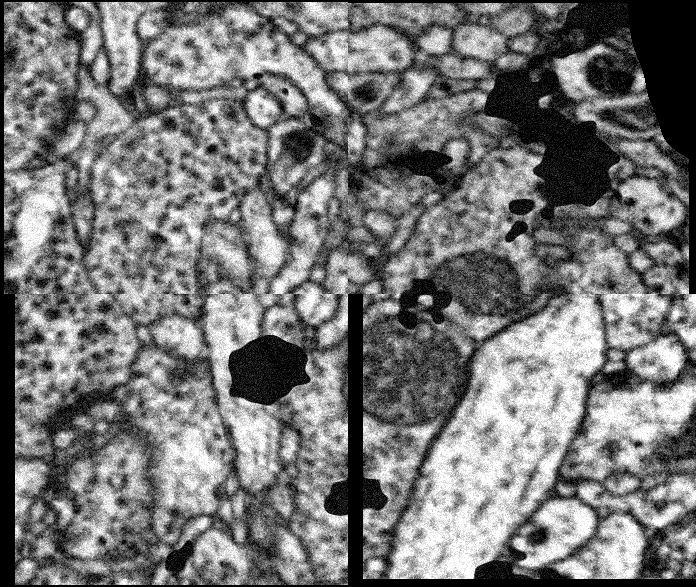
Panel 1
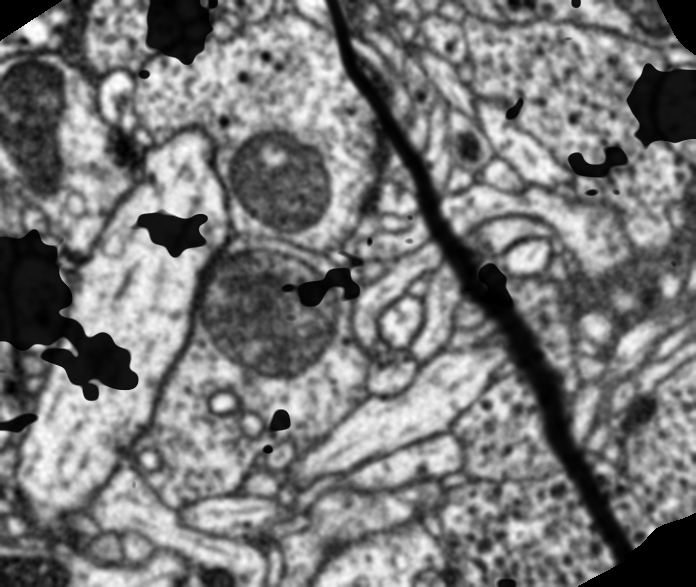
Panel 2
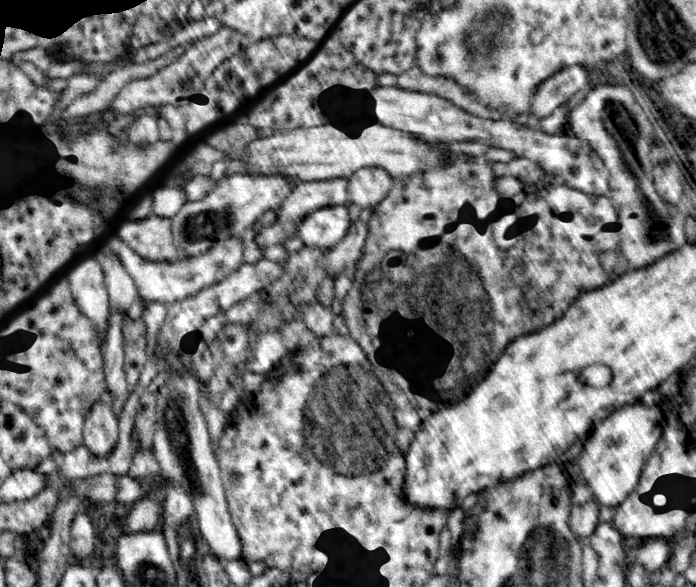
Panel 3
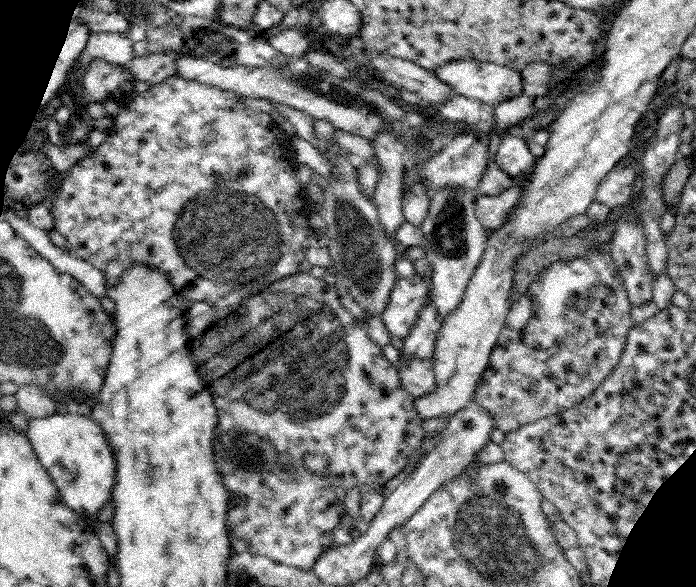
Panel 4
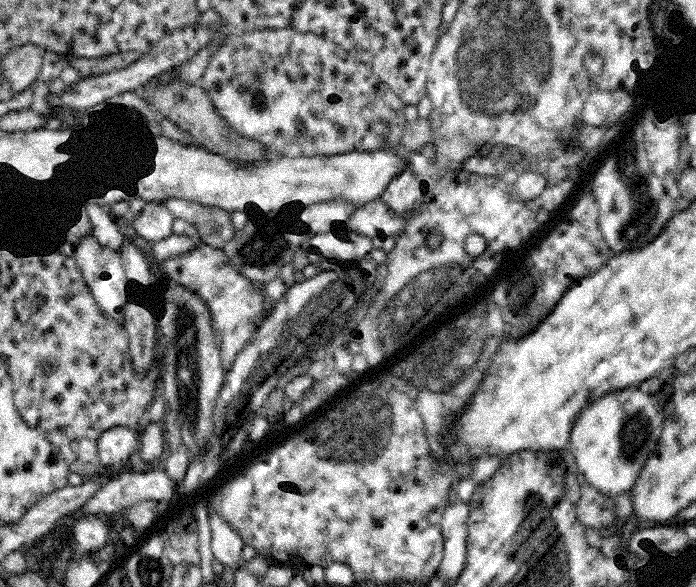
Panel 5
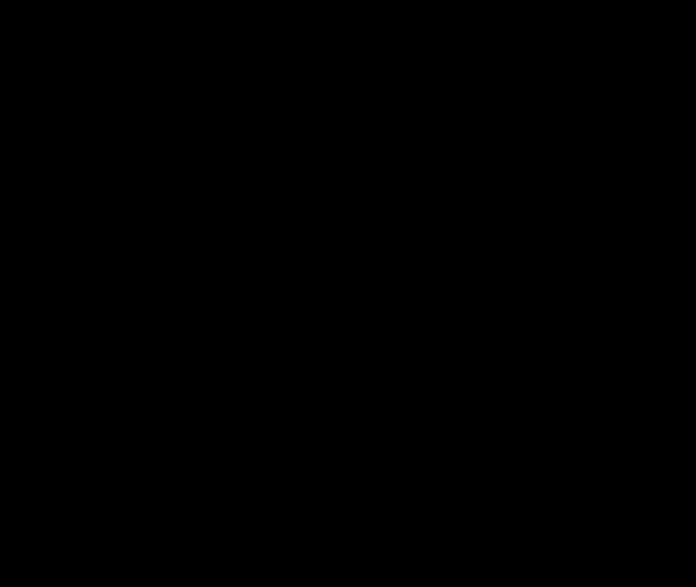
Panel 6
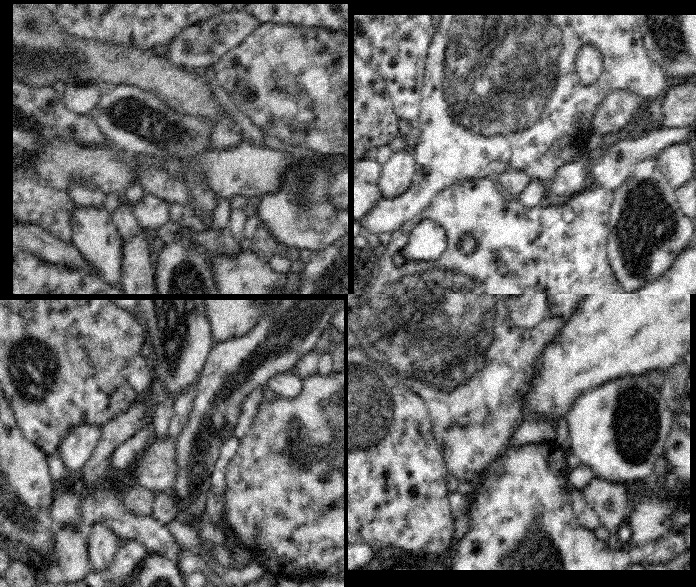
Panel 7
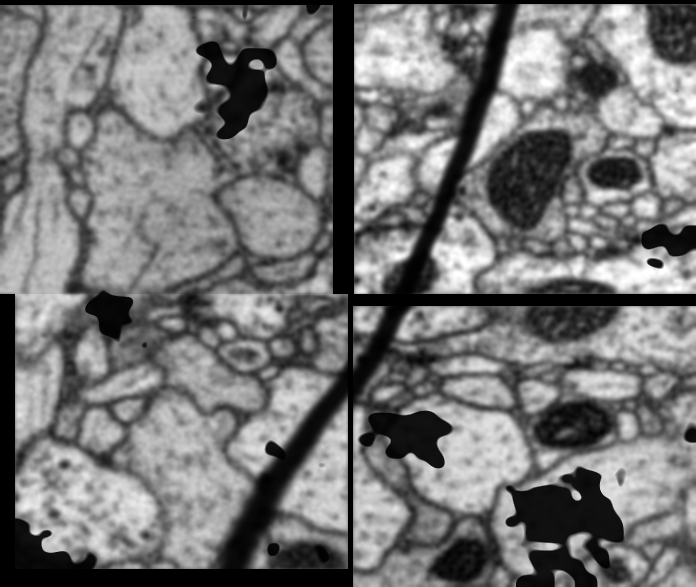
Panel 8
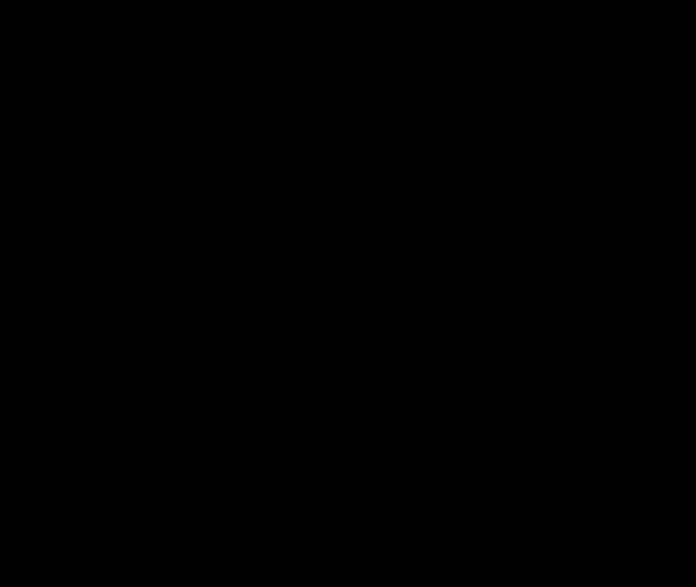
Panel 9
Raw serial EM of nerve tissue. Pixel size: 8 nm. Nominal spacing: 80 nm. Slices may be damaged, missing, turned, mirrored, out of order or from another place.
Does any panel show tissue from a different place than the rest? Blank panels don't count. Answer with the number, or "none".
8

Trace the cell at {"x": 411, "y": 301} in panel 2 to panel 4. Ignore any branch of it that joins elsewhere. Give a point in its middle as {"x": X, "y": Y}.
{"x": 407, "y": 297}

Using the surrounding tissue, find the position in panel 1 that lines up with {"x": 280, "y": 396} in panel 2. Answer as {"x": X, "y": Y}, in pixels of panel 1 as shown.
{"x": 330, "y": 424}

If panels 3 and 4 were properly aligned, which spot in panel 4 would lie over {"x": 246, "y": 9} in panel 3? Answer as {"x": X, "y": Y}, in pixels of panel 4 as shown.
{"x": 657, "y": 339}

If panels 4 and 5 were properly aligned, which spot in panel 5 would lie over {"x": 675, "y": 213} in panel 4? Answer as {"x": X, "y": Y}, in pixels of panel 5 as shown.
{"x": 124, "y": 51}

